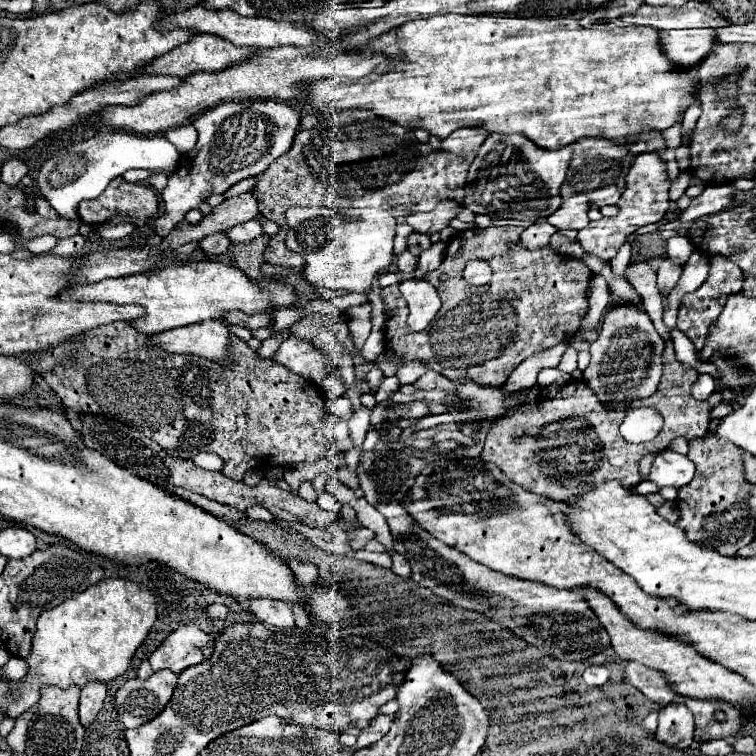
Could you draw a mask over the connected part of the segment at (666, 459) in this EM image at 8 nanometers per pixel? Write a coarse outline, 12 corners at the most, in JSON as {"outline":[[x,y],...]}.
{"outline":[[663,450],[651,468],[659,488],[683,488],[693,480],[695,464]]}

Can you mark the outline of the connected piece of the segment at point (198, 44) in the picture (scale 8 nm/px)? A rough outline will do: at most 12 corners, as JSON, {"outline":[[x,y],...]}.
{"outline":[[195,34],[141,74],[185,78],[243,62],[257,48]]}

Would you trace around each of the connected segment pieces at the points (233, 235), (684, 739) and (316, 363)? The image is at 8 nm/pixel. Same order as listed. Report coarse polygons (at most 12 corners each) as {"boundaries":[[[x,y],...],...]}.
{"boundaries":[[[257,220],[233,226],[225,234],[231,244],[263,234]],[[685,704],[659,710],[655,738],[685,750],[693,714]],[[297,336],[281,342],[273,360],[315,382],[327,378],[327,358]]]}

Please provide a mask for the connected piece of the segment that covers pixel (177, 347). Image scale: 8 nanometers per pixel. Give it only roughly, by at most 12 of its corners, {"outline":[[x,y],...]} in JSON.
{"outline":[[221,320],[151,336],[171,354],[227,364],[229,330]]}

